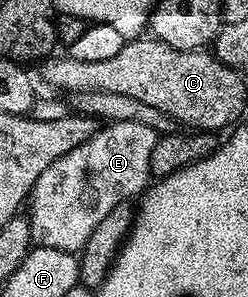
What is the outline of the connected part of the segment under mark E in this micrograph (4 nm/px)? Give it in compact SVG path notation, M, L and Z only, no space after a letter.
M112 122L96 129L94 136L85 140L81 148L73 148L73 152L65 152L57 160L37 176L35 187L29 195L29 221L31 224L32 243L45 248L57 248L72 252L82 251L87 242L93 236L93 228L117 208L117 204L134 199L146 191L152 181L151 157L153 148L160 138L158 130L149 128L149 124L137 124L136 122Z

